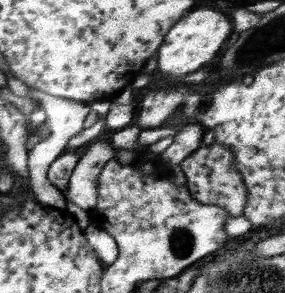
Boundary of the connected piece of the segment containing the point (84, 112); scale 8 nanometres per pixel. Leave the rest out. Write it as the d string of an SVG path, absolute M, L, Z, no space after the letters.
M29 88L29 90L32 90L30 92L32 98L39 102L39 106L46 116L43 125L45 135L41 142L36 143L34 148L28 153L29 186L31 186L31 191L35 194L36 200L43 205L56 209L66 209L67 201L65 195L47 179L47 170L52 162L67 150L68 140L78 136L84 130L84 120L86 120L91 108L85 102L60 98L51 94L44 94L44 92L36 92L35 88Z

